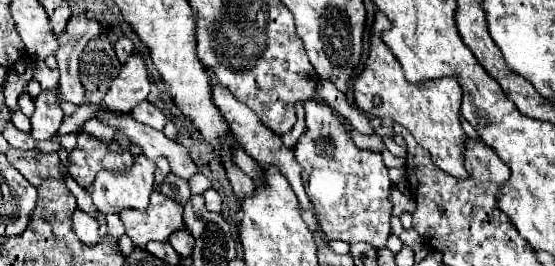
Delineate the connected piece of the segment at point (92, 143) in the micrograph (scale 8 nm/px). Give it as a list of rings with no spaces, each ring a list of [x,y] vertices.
[[[79,132],[77,146],[69,152],[69,174],[83,188],[89,188],[101,170],[127,170],[133,164],[133,154],[119,146],[119,150],[105,148],[95,136]]]

